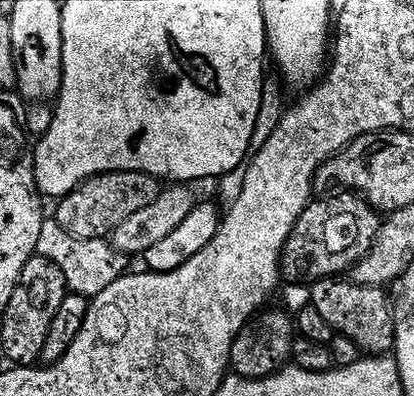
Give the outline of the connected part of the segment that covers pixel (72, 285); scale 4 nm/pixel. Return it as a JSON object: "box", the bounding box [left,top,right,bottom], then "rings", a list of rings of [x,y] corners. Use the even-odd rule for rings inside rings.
{"box":[35,217,132,299],"rings":[[[52,217],[44,220],[35,254],[56,263],[65,275],[67,290],[85,299],[93,299],[102,294],[129,272],[128,267],[132,263],[132,257],[114,248],[107,238],[76,239]]]}

